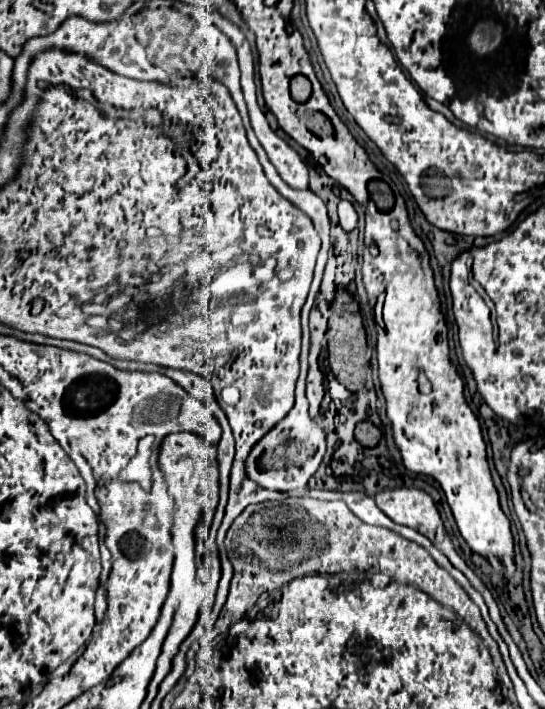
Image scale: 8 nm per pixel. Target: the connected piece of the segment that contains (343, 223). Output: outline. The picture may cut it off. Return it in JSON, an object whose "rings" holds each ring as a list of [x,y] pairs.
{"rings":[[[347,200],[339,202],[339,226],[345,232],[351,232],[357,226],[357,212],[355,212],[353,204]]]}

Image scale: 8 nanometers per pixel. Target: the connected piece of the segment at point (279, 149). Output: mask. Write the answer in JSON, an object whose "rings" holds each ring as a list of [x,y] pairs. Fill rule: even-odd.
{"rings":[[[251,112],[249,120],[251,120],[251,128],[253,128],[257,140],[261,142],[261,146],[267,152],[269,162],[273,162],[277,172],[281,172],[281,178],[289,186],[293,186],[297,190],[307,188],[307,184],[309,184],[309,168],[307,168],[307,164],[299,158],[299,154],[285,140],[281,140],[269,128],[269,122],[267,122],[265,114],[259,112],[259,116],[257,116],[257,112],[255,114]]]}

